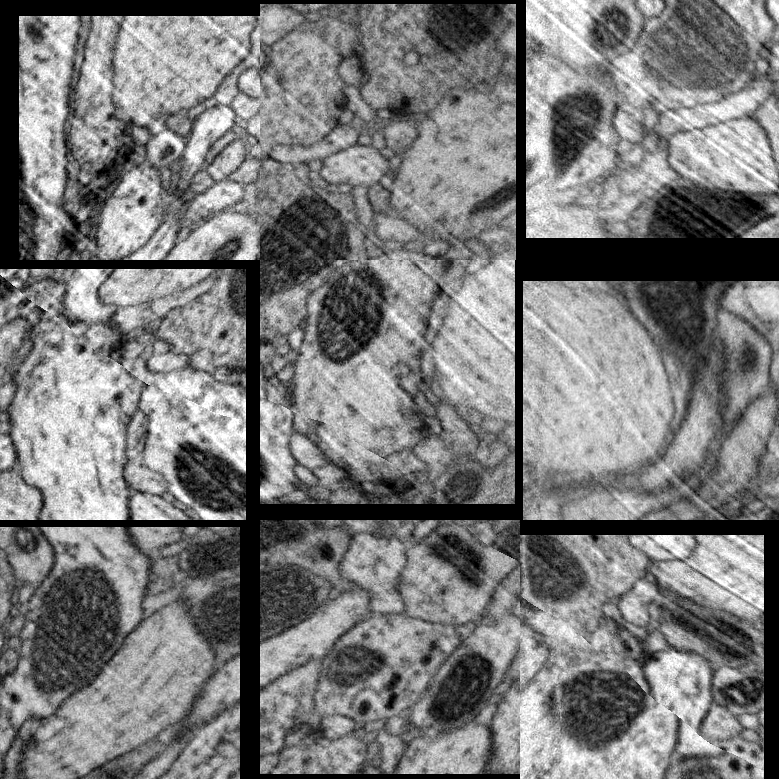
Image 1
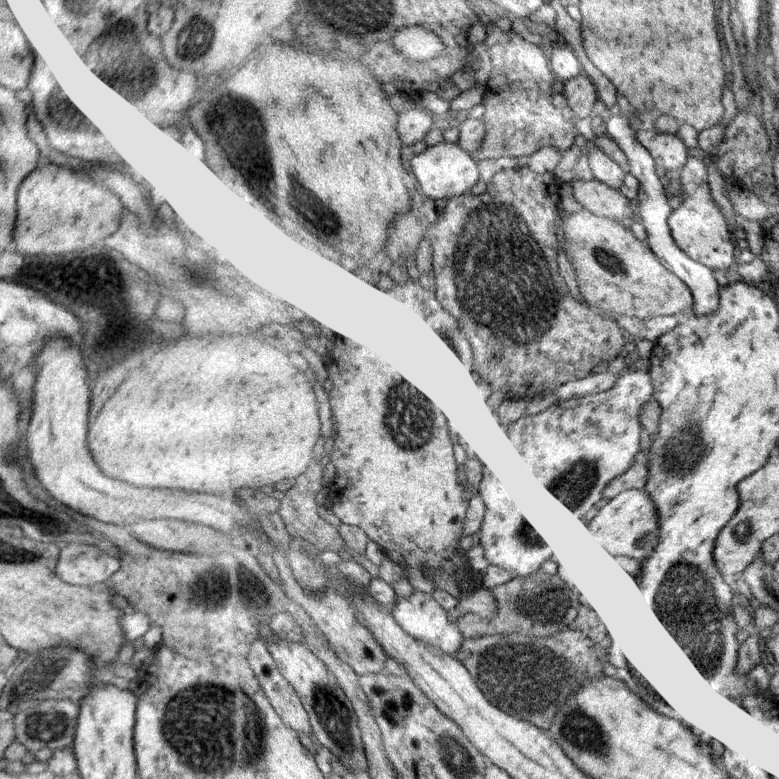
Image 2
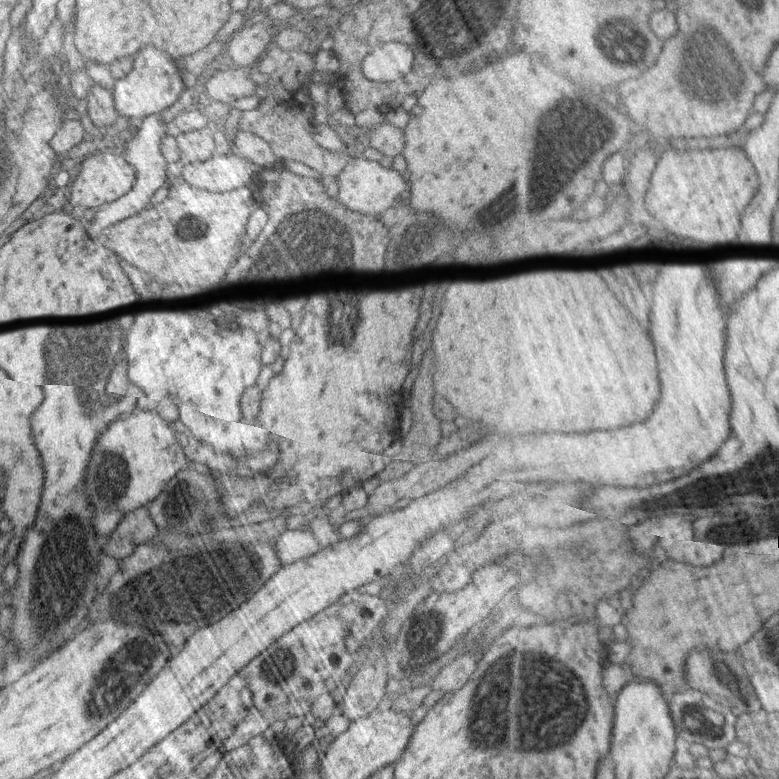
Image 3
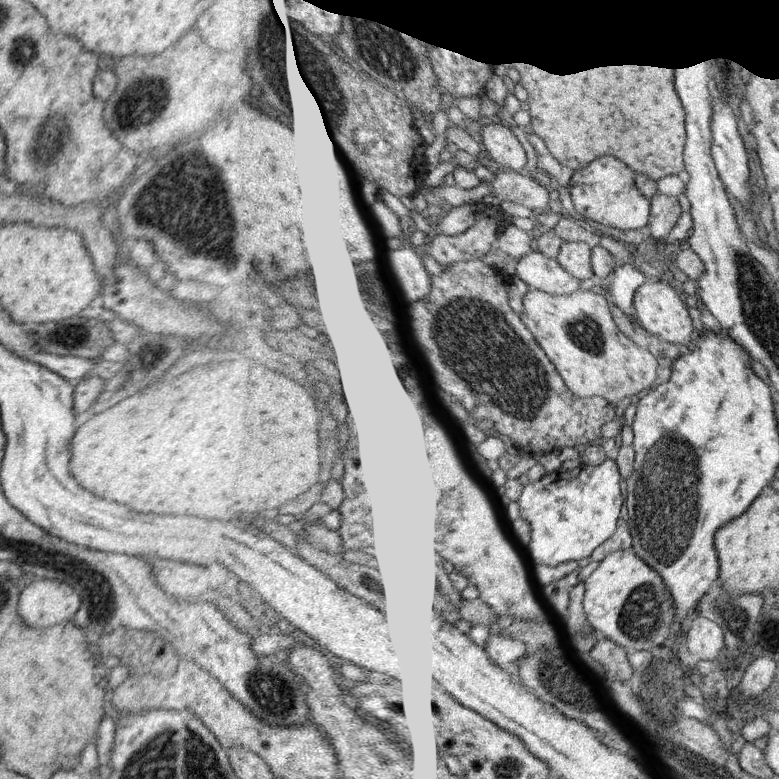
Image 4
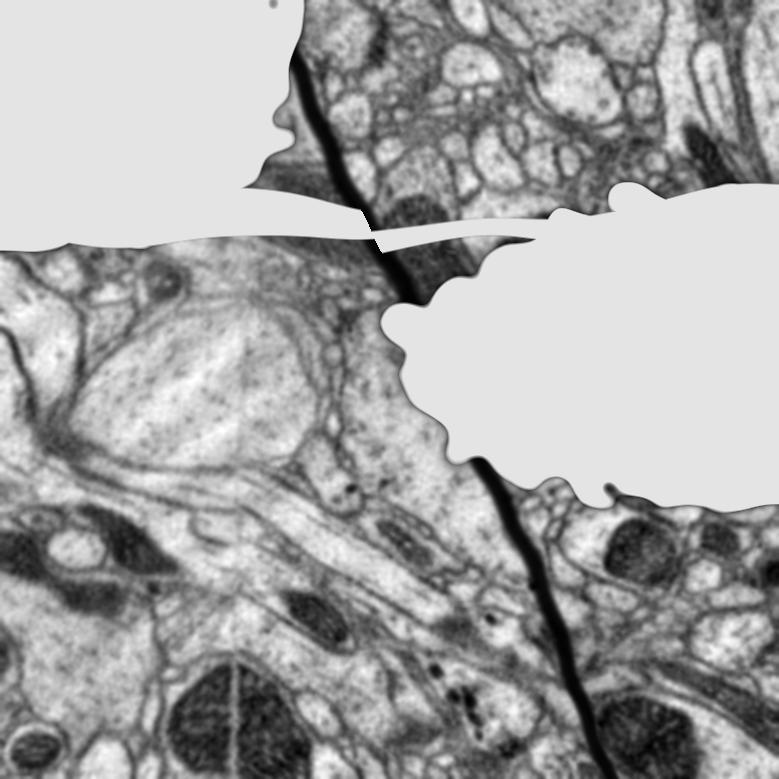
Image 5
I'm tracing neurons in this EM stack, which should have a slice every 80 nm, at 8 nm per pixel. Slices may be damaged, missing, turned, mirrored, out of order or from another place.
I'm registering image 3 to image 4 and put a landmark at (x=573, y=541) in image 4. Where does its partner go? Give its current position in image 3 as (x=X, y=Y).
(x=181, y=394)

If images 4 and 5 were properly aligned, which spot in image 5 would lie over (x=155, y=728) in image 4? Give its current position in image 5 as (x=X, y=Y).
(x=202, y=664)

